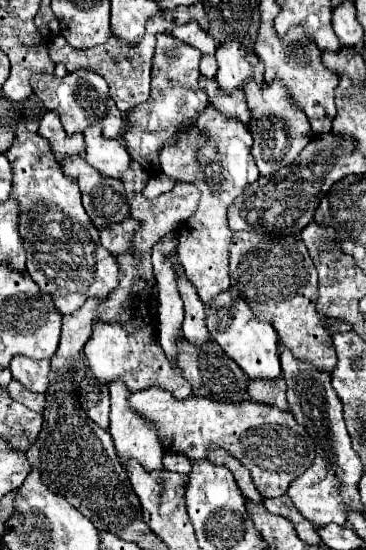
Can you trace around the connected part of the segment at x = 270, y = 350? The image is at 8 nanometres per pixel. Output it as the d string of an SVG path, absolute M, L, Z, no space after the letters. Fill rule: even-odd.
M231 292L217 296L213 306L207 310L207 328L215 342L223 348L223 352L237 362L237 366L249 376L249 380L275 380L281 374L279 336L275 328L267 322L259 322L241 298L233 300Z

